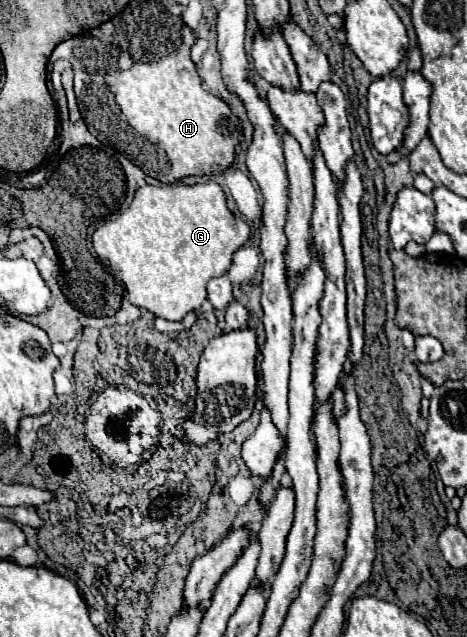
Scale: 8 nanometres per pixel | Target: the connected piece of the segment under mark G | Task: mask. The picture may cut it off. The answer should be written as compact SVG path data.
M196 183L196 185L144 185L136 191L130 207L118 217L106 220L92 235L92 247L114 279L122 281L128 299L136 307L152 311L156 317L168 321L180 321L186 313L200 309L206 301L206 283L212 277L224 275L232 265L232 255L250 237L250 227L244 219L232 215L226 207L224 191L218 183Z

